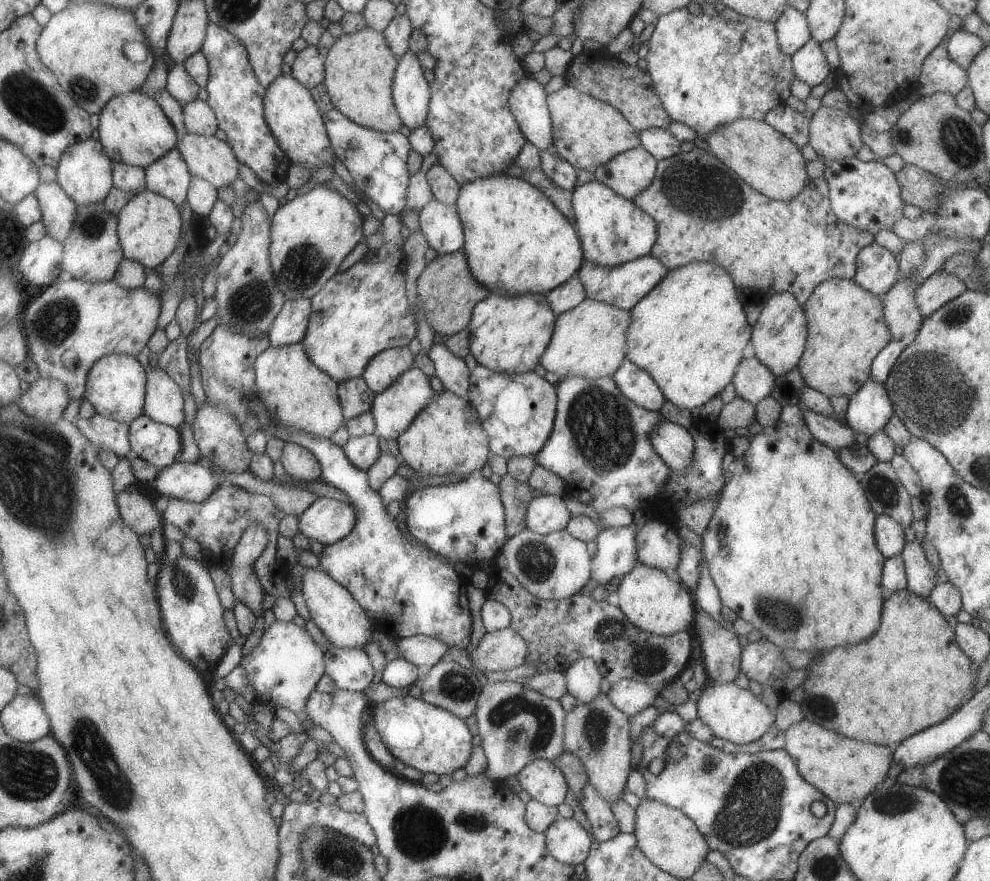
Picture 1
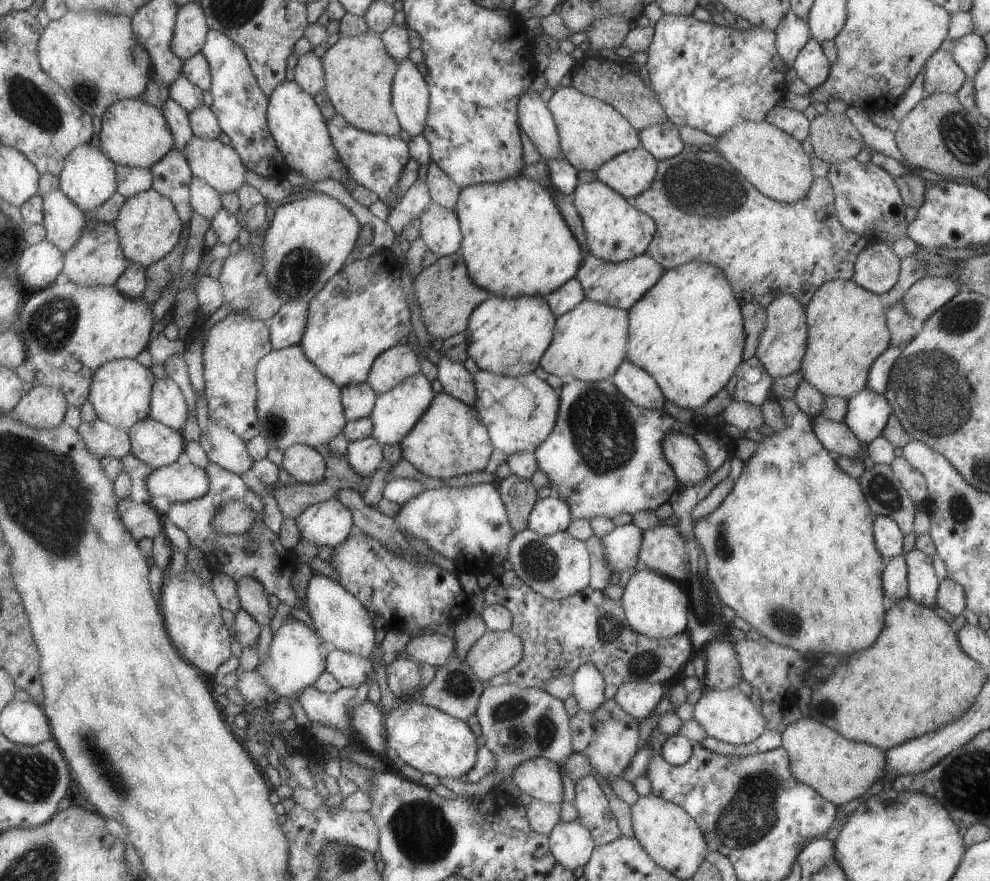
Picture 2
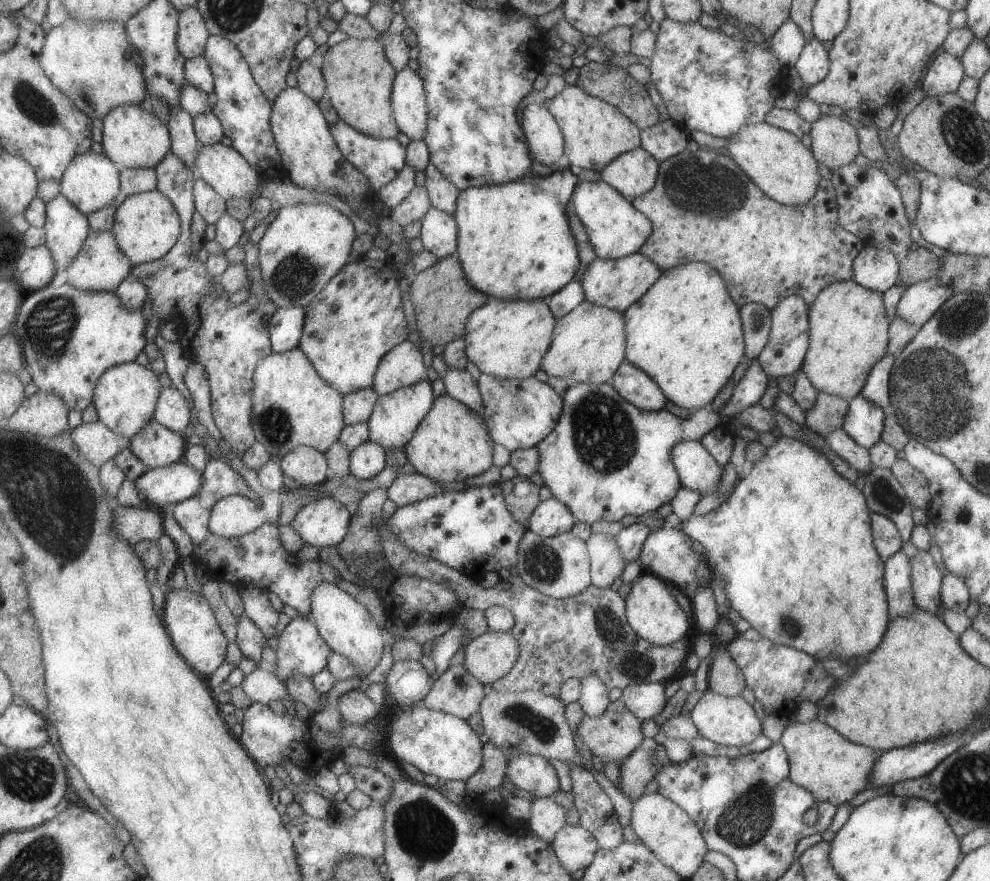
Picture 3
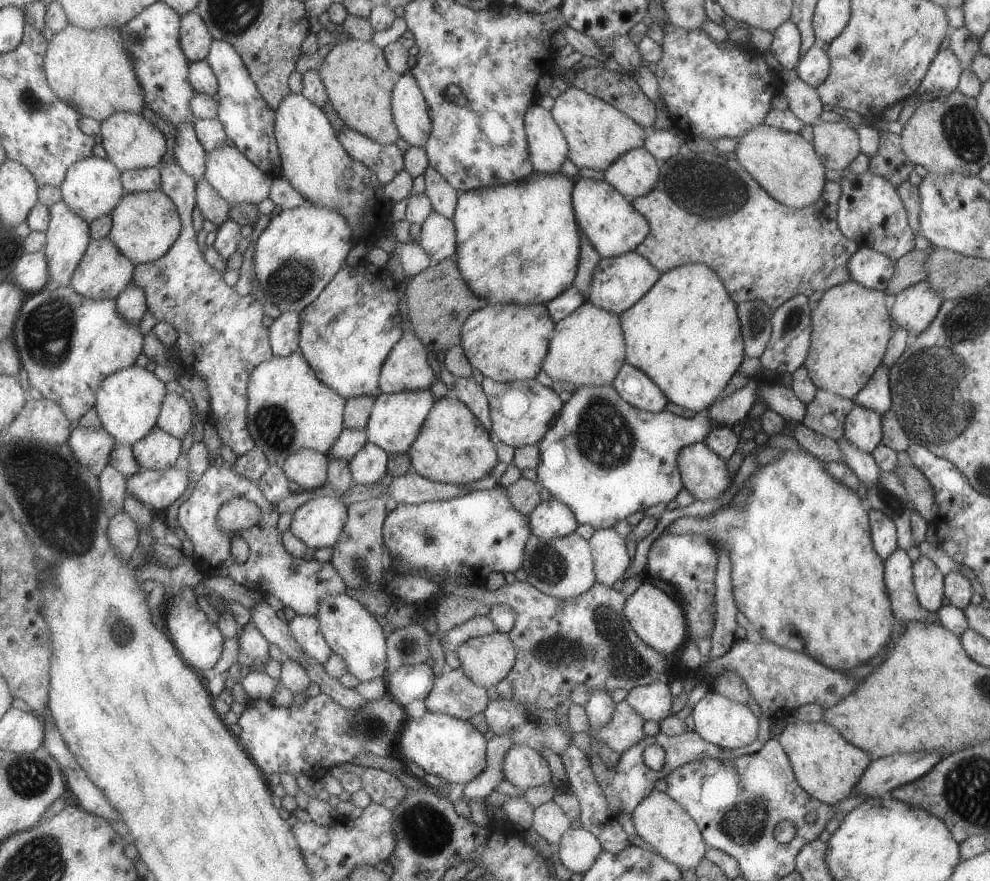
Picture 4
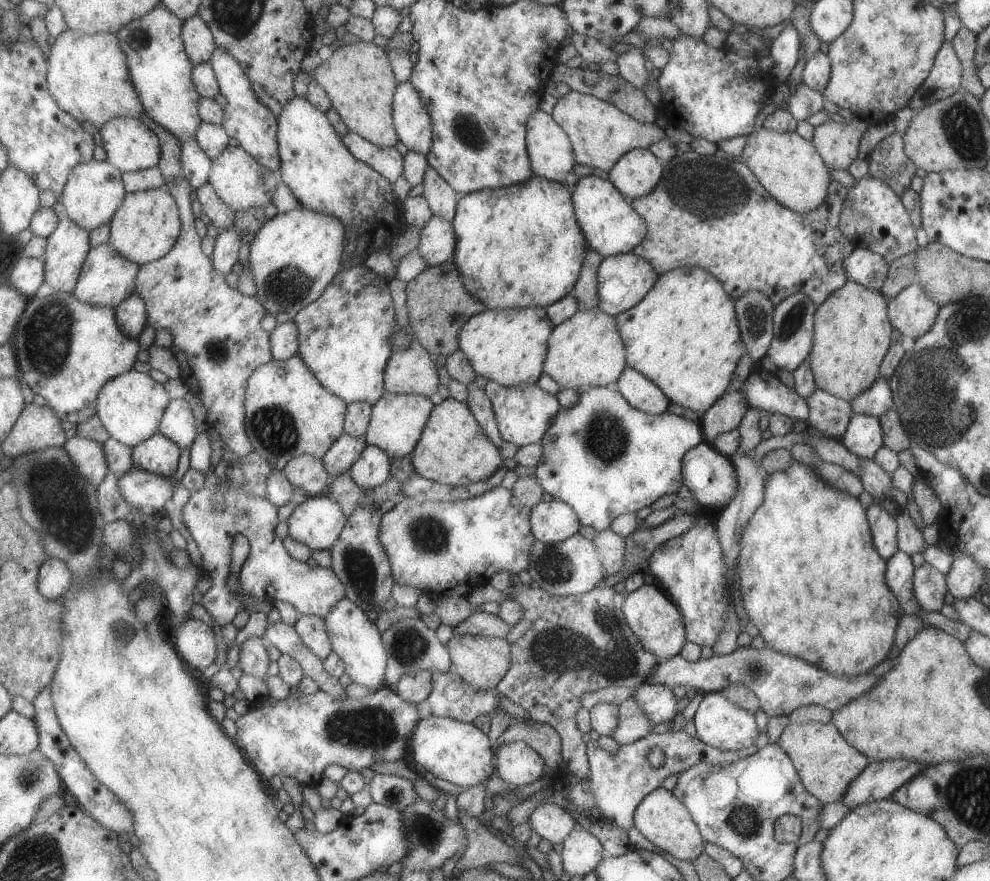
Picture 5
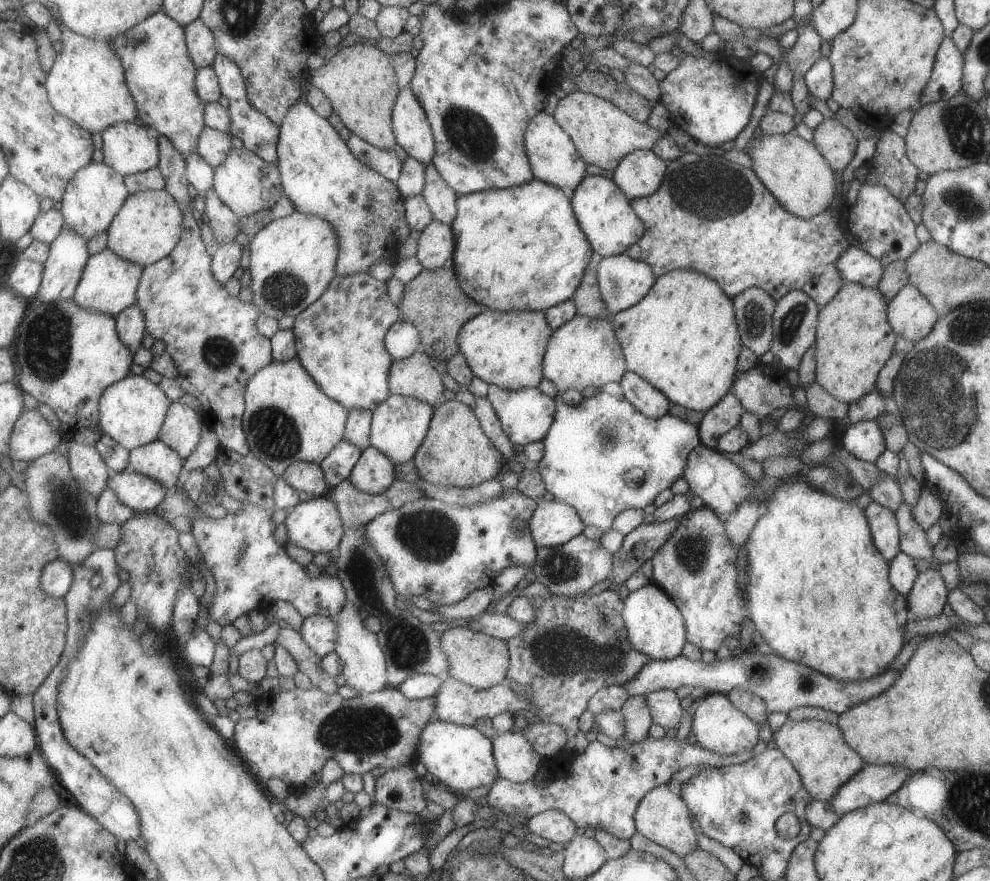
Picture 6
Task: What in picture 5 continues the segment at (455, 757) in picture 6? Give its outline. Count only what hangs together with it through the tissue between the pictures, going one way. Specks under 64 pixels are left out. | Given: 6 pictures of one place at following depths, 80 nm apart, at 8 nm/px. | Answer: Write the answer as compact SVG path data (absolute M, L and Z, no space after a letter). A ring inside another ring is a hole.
M431 715L428 718L420 718L416 724L408 743L408 759L423 766L433 776L466 789L487 782L494 768L491 741L472 723Z

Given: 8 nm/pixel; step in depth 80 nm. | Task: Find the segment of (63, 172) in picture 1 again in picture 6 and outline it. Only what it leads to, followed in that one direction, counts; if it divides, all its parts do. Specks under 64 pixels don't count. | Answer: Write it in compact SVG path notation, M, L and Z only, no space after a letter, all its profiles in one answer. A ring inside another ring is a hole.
M93 162L79 170L71 179L62 200L61 211L66 224L89 239L109 228L111 221L117 216L118 210L122 208L122 204L129 194L125 178L122 175L109 165Z

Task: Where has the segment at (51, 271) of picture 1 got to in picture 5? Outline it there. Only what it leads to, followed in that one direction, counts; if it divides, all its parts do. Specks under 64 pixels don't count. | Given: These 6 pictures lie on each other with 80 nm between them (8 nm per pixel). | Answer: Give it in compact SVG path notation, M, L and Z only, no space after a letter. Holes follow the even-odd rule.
M22 256L13 268L9 283L17 287L28 298L42 294L46 282L46 261Z

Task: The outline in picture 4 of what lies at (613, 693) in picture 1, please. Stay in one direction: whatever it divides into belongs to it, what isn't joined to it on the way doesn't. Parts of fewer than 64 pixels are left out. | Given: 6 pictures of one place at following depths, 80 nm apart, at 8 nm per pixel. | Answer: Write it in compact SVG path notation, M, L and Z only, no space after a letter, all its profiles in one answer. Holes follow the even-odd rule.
M664 679L649 685L631 688L627 691L625 702L643 718L659 723L671 715L672 696L669 684Z

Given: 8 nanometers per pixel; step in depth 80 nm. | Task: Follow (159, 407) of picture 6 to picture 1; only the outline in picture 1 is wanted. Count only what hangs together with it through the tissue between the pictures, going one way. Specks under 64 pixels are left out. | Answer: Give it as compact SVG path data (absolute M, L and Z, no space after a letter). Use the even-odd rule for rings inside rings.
M107 354L95 360L89 378L85 398L94 407L94 412L117 422L129 424L131 420L143 415L143 402L146 396L147 377L145 366L127 354Z

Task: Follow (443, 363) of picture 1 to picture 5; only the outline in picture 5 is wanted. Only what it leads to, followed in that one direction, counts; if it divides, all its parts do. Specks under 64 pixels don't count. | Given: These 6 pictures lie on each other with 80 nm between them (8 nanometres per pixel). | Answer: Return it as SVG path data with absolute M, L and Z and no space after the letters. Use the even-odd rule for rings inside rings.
M473 382L467 383L466 388L468 396L465 404L469 407L480 429L483 430L484 436L487 436L487 438L499 449L499 446L503 444L504 440L498 431L490 400L485 396L483 389L476 388Z

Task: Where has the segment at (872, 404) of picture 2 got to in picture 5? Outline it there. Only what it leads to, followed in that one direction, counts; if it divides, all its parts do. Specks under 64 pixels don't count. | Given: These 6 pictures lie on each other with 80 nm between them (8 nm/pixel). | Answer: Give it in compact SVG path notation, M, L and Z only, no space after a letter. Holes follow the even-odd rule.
M852 414L840 438L840 443L860 459L872 460L877 450L884 446L877 417L867 415Z

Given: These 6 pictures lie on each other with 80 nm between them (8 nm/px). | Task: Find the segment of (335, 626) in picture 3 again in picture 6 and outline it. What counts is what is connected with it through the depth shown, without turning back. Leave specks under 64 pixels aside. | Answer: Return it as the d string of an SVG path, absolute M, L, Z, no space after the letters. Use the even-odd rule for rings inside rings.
M346 600L342 609L332 616L336 622L334 651L337 653L341 665L345 684L356 690L356 696L371 694L387 687L383 651L377 645L375 634L364 628L362 620L357 614L358 611L358 608Z

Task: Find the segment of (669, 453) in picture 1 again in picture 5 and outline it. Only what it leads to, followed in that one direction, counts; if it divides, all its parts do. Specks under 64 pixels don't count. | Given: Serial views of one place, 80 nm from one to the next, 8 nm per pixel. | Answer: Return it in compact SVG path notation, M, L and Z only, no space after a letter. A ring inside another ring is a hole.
M701 441L697 446L690 448L681 459L682 484L685 485L692 498L699 506L705 508L724 509L737 492L737 475L733 463L722 455L713 446Z

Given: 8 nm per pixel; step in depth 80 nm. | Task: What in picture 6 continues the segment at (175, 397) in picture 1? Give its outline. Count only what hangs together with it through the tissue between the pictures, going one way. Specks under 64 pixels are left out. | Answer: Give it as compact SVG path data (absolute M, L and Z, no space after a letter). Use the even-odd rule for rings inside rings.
M172 402L159 429L158 439L184 461L199 442L201 419L202 415L195 413L189 405Z

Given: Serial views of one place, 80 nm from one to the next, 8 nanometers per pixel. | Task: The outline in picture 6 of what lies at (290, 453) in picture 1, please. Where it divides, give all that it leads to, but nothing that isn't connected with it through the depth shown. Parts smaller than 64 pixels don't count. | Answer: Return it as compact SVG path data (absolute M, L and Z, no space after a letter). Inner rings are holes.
M292 462L282 472L281 478L297 492L306 492L310 497L327 496L329 488L316 463Z

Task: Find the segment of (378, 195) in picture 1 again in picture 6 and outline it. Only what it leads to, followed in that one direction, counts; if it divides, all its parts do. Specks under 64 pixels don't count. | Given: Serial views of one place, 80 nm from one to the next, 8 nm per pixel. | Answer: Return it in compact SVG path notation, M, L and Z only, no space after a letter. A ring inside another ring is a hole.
M350 135L346 145L359 162L383 176L384 179L394 183L399 178L402 163L392 149L378 149L355 135Z

